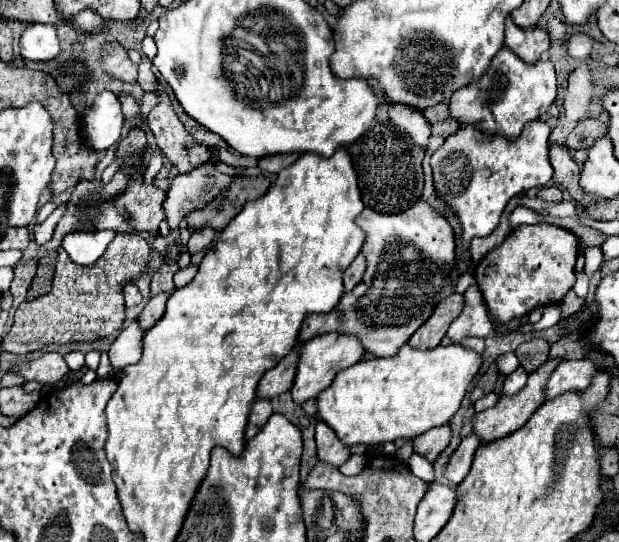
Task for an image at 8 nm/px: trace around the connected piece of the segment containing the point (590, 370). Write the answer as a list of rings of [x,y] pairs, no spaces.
[[[575,359],[575,361],[563,361],[551,375],[547,383],[547,399],[553,399],[561,393],[575,391],[581,393],[591,385],[593,375],[601,371],[601,367],[595,361],[589,359]]]

